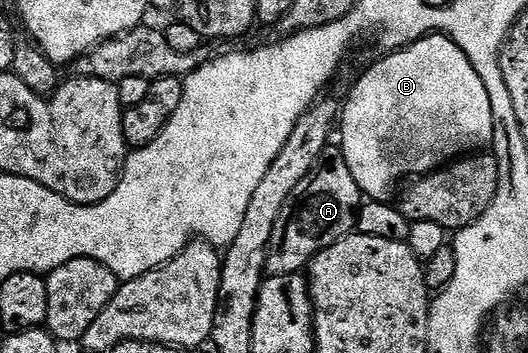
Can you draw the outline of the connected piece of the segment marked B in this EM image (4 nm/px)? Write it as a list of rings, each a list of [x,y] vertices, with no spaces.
[[[429,34],[408,48],[384,54],[356,80],[348,101],[343,101],[338,117],[338,151],[344,157],[354,182],[369,201],[384,202],[399,180],[419,178],[451,164],[453,160],[491,149],[494,138],[494,110],[490,110],[490,94],[478,78],[478,70],[470,66],[470,58],[449,36]]]

